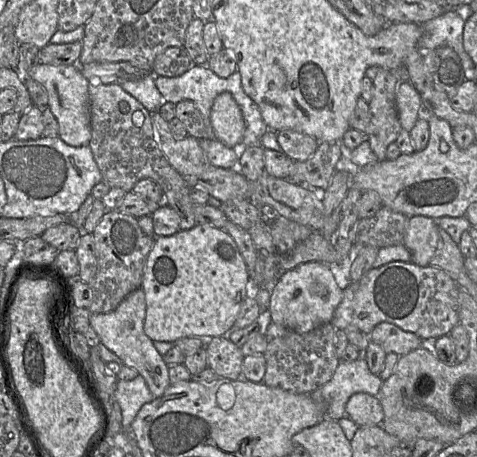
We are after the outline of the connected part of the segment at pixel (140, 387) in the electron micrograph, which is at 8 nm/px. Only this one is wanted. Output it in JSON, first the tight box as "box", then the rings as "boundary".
{"box":[114,375,155,434],"boundary":[[[141,375],[130,381],[118,380],[114,397],[121,408],[125,434],[131,434],[131,424],[141,407],[155,399]]]}

